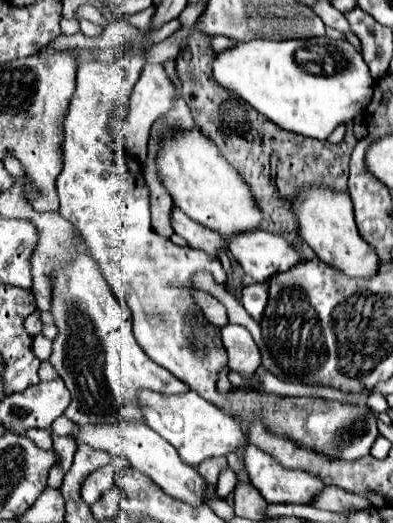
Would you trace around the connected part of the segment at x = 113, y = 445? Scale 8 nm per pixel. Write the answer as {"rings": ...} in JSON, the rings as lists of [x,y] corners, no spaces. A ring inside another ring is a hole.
{"rings":[[[117,422],[117,424],[99,424],[99,426],[79,426],[75,440],[85,442],[97,450],[105,450],[109,454],[119,454],[127,458],[135,470],[149,476],[165,494],[169,494],[175,500],[181,500],[189,506],[203,506],[203,504],[209,506],[211,502],[207,496],[209,484],[205,482],[205,478],[193,466],[181,462],[177,450],[147,424]]]}

